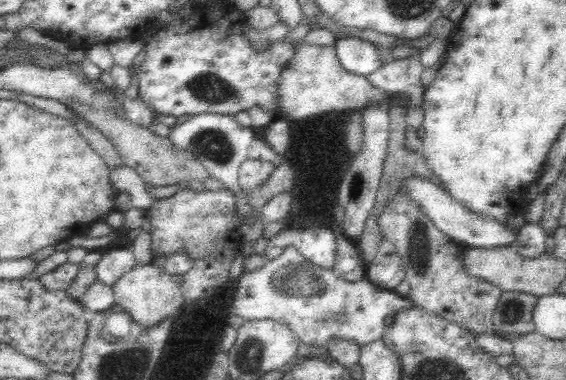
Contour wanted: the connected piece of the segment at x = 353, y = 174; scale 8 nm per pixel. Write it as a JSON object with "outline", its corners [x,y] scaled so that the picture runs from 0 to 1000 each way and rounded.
{"outline":[[[666,274],[643,284],[641,295],[641,387],[634,408],[618,426],[618,442],[604,463],[601,500],[597,500],[597,532],[608,545],[610,566],[604,584],[606,611],[625,639],[638,605],[643,605],[643,579],[650,574],[650,555],[661,545],[666,495],[673,476],[677,426],[682,416],[684,374],[687,358],[687,292]]]}

